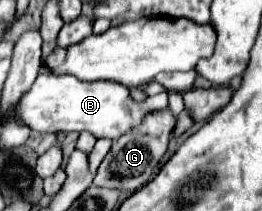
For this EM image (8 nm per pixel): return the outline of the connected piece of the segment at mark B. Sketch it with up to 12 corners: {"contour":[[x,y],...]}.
{"contour":[[40,72],[18,102],[38,132],[116,140],[168,108],[120,82]]}

